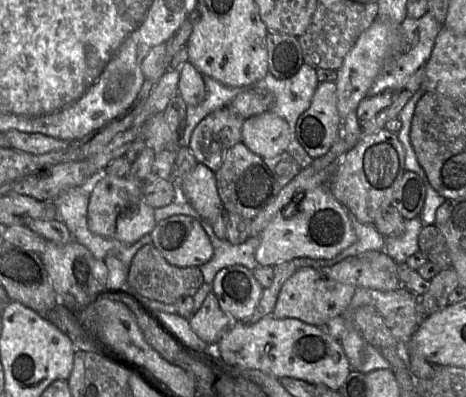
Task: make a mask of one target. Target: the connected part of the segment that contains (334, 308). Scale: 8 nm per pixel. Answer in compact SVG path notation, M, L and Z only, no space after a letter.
M302 267L282 285L272 316L278 319L294 318L310 325L320 326L329 319L342 315L347 309L356 287L325 277L320 270Z

